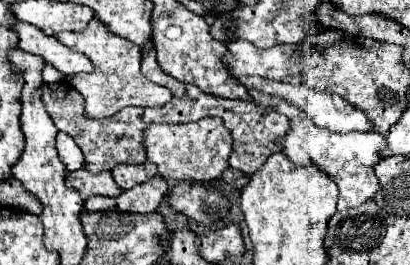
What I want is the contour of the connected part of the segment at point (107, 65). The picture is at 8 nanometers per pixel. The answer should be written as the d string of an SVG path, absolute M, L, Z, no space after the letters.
M95 18L87 24L85 30L61 32L55 38L61 44L85 54L95 66L91 74L73 74L67 78L71 88L75 88L85 98L87 118L107 118L117 114L125 106L161 106L173 98L173 94L167 88L153 84L141 74L141 48L131 40L125 40L117 34L109 34L109 30L105 30L105 26L101 26L101 22L97 22Z

